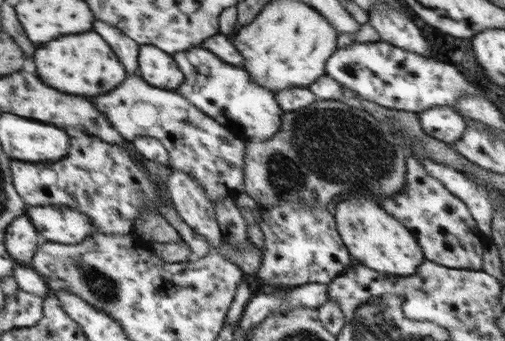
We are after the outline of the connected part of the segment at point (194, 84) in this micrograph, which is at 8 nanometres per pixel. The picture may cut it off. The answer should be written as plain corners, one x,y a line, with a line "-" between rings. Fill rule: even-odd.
202,45
173,54
173,57
179,63
180,70
182,70
186,77
183,86
180,86
180,89
176,91
194,103
196,107
200,107
202,112
205,112
210,117
215,118
220,124
228,127
244,142
249,140
263,142
273,138
274,134
280,131
282,115
285,112
280,104
278,104
278,100
276,100
276,92
268,89
268,87
264,87
264,85
260,85
260,83
256,83
255,77
252,77
250,71
246,70
246,68
227,63
224,59
218,57
216,53
212,53
211,50
206,49

